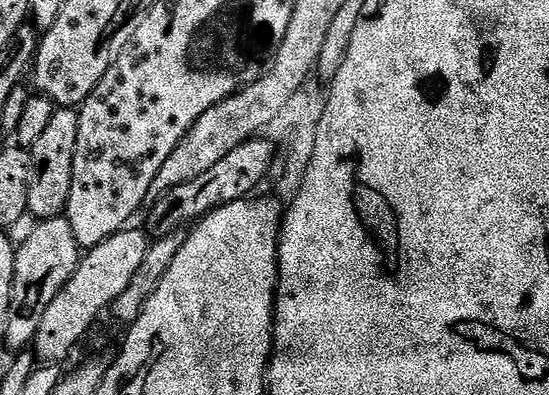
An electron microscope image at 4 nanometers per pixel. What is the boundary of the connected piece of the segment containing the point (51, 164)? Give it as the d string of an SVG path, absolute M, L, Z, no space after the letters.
M72 107L57 108L54 119L38 143L30 147L32 174L28 188L28 212L36 216L37 222L49 221L67 210L70 199L70 183L74 179L74 147L78 143L79 112Z

